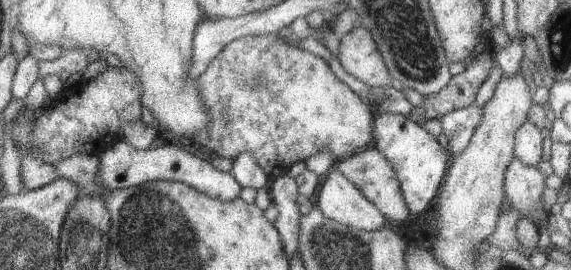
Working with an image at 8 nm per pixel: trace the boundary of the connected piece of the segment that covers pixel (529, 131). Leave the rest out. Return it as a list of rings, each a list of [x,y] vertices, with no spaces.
[[[525,121],[514,134],[513,154],[521,164],[535,167],[542,160],[542,138],[539,129]]]

